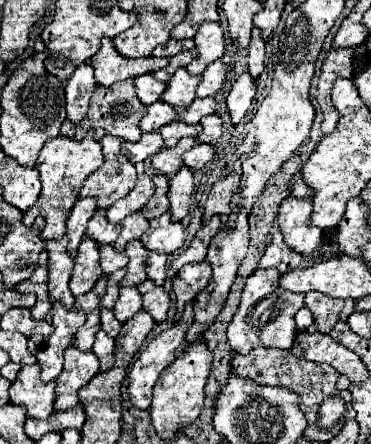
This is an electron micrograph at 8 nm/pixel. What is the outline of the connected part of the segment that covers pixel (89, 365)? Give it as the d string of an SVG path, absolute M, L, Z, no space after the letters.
M70 346L64 354L64 370L56 378L54 412L74 408L78 404L78 390L98 374L100 362L92 352L82 352Z

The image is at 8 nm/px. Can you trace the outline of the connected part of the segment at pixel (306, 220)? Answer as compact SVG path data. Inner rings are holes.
M288 196L280 204L278 222L284 234L284 240L290 248L304 256L312 256L312 252L322 242L322 230L312 226L312 198L294 198Z

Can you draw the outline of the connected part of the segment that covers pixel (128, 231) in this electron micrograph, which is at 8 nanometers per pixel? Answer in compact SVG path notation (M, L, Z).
M134 212L134 214L126 216L120 226L122 226L122 232L120 232L120 236L118 236L116 244L114 244L114 248L116 248L118 252L122 252L124 246L126 246L130 240L140 238L140 236L144 234L144 230L148 230L148 220L146 220L140 212Z

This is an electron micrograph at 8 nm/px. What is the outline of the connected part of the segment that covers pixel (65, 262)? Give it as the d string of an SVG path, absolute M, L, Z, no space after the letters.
M66 236L60 240L48 240L44 250L48 252L48 296L50 302L62 302L68 310L74 308L74 296L68 288L74 260L66 250Z

